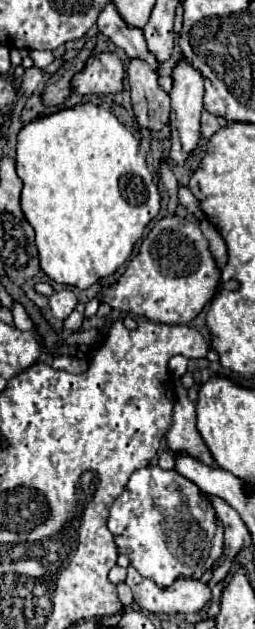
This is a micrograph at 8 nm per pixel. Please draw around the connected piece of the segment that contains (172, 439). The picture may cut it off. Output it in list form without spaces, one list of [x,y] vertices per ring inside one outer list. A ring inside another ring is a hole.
[[[177,383],[173,425],[167,431],[167,445],[173,453],[187,451],[191,457],[203,461],[209,467],[215,467],[215,459],[211,459],[211,451],[207,451],[207,445],[195,427],[195,407],[187,399],[187,391],[181,383]]]

